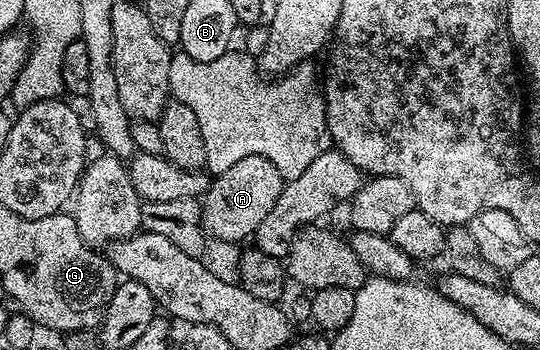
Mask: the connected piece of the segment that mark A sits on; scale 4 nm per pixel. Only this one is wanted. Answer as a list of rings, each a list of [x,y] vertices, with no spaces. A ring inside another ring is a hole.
[[[249,155],[236,161],[232,169],[224,169],[224,173],[213,176],[206,194],[201,196],[202,228],[211,240],[219,239],[222,243],[249,240],[260,221],[272,213],[272,205],[276,205],[276,197],[280,197],[283,186],[282,174],[272,161],[259,155]]]

